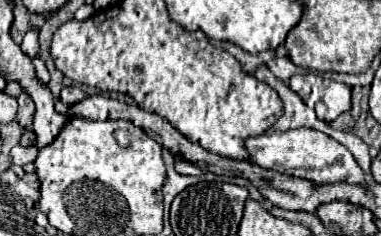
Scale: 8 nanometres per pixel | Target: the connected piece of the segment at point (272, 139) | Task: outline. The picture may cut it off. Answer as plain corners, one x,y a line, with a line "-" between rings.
299,128
299,130
287,130
287,132
265,132
255,138
245,140
245,148
249,154
249,160
257,166
271,168
281,174
299,176
313,180
317,184
331,184
331,182
349,182
349,184
365,184
365,174
351,156
351,152
333,140
331,136
311,130
311,128

